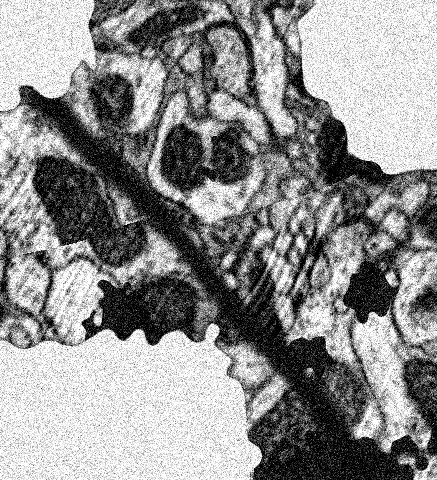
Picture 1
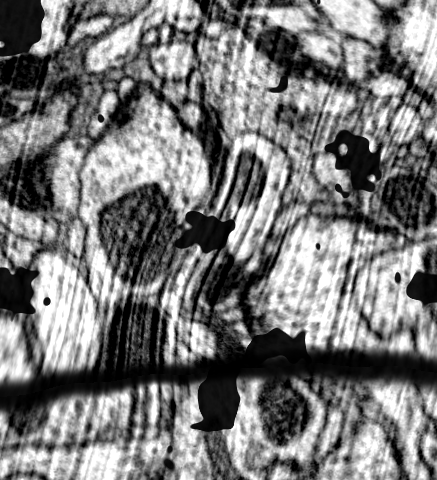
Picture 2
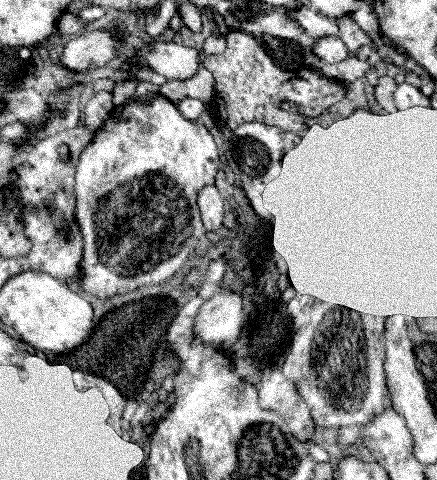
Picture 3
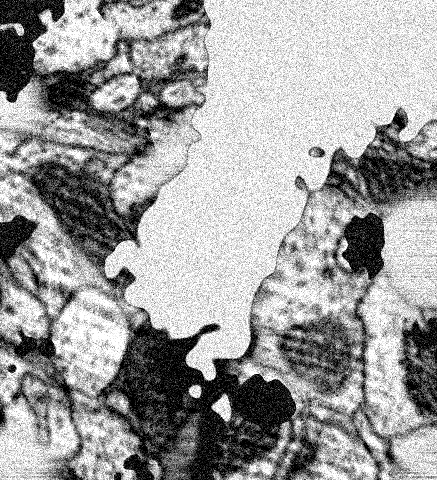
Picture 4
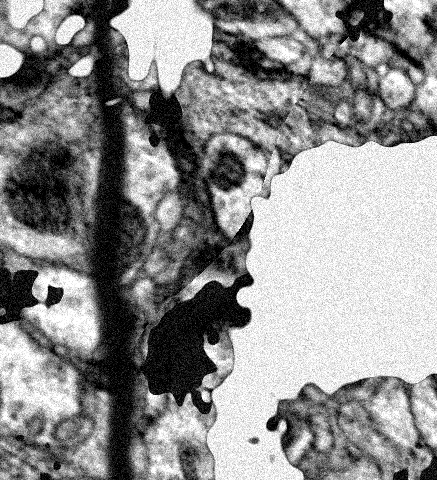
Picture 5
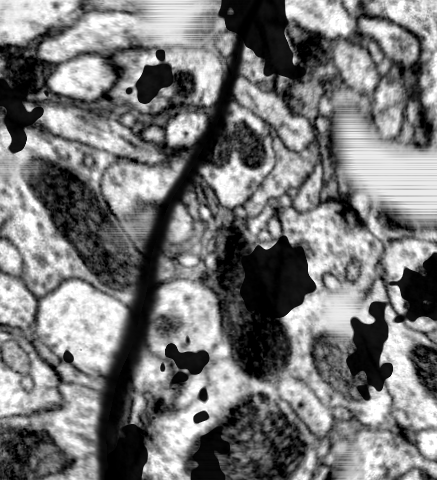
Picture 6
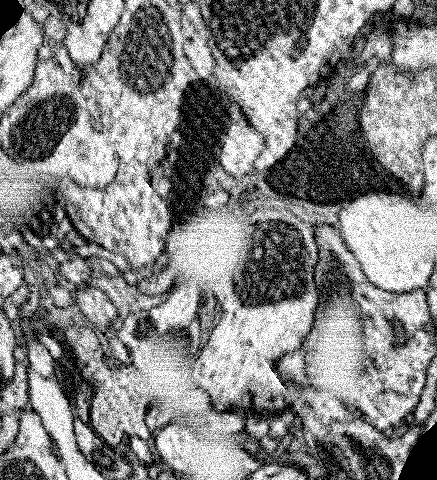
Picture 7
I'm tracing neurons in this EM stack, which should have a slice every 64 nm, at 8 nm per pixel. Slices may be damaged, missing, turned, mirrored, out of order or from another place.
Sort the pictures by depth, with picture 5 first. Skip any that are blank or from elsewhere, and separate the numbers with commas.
5, 2, 3, 7, 4, 6, 1

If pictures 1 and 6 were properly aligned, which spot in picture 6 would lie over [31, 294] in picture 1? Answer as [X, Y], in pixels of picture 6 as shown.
[22, 316]

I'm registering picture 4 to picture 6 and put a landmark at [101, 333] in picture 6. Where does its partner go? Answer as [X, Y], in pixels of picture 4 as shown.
[101, 348]

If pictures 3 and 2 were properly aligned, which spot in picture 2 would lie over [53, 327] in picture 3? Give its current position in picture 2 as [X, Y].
[70, 341]

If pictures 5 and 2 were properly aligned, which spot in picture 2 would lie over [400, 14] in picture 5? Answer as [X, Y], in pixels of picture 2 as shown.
[419, 52]

